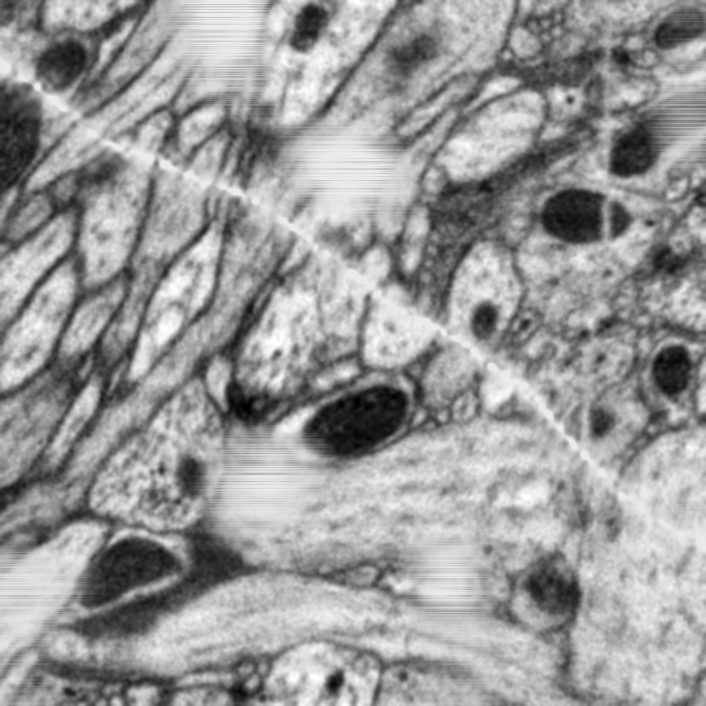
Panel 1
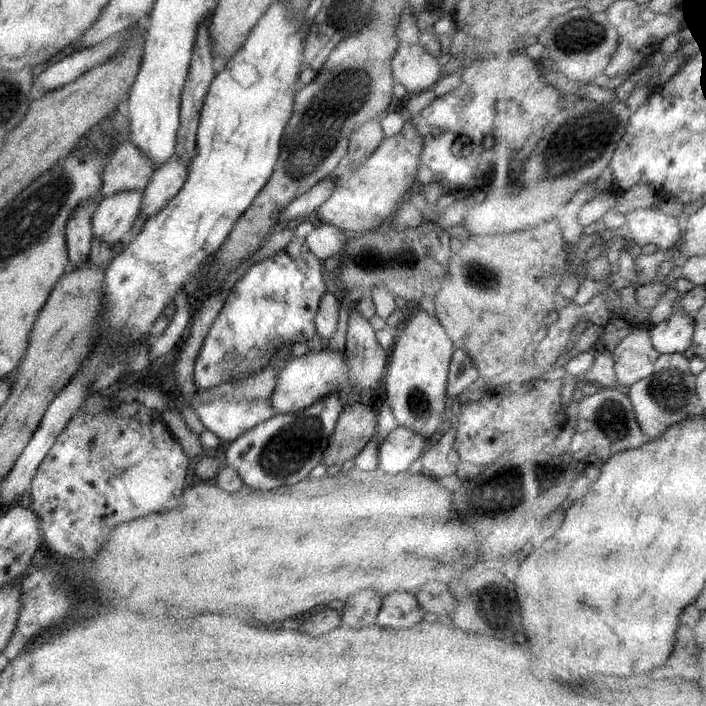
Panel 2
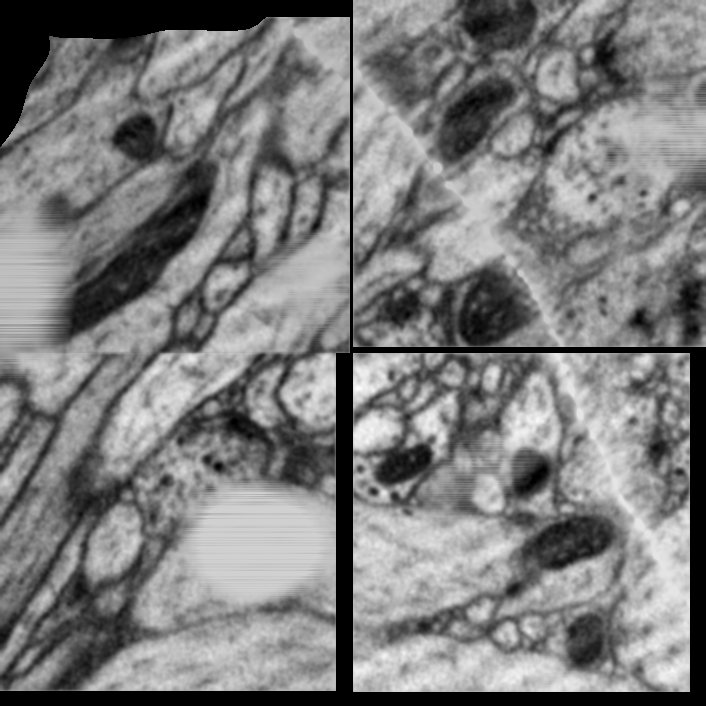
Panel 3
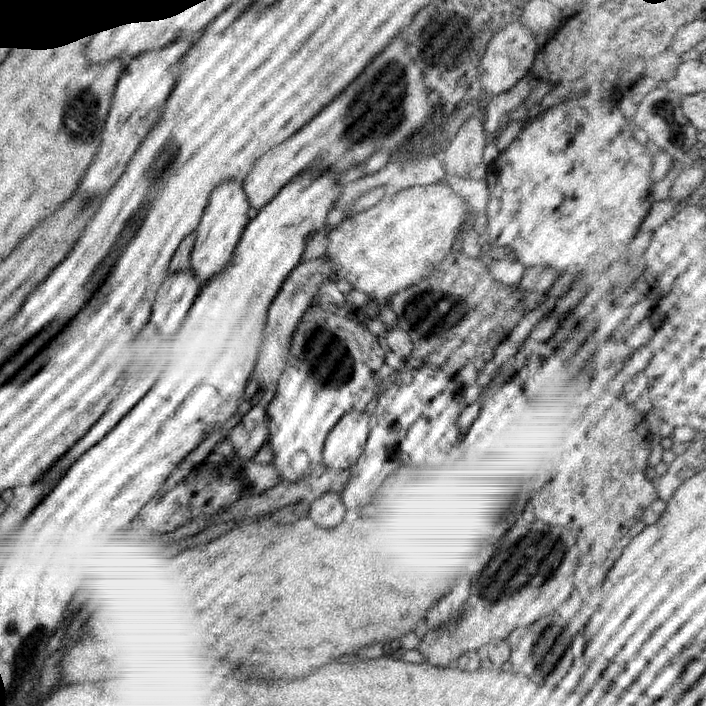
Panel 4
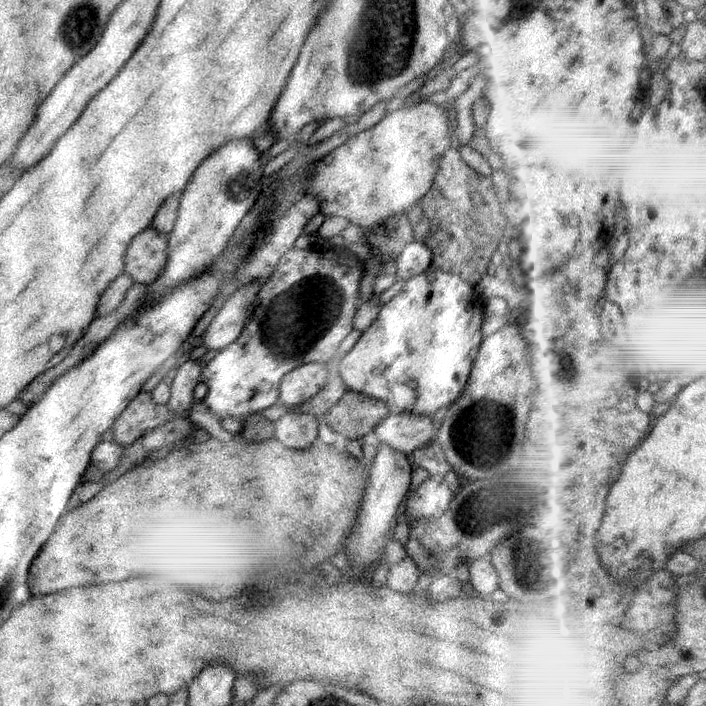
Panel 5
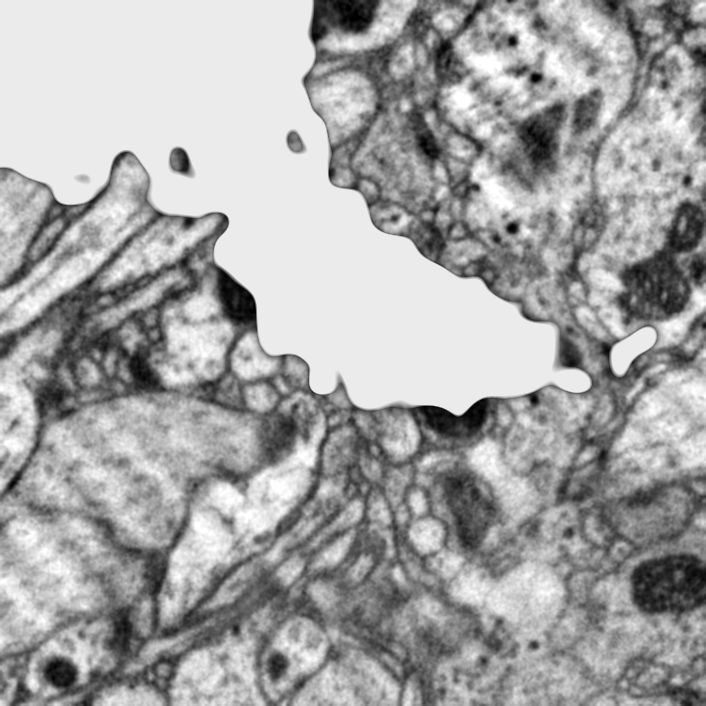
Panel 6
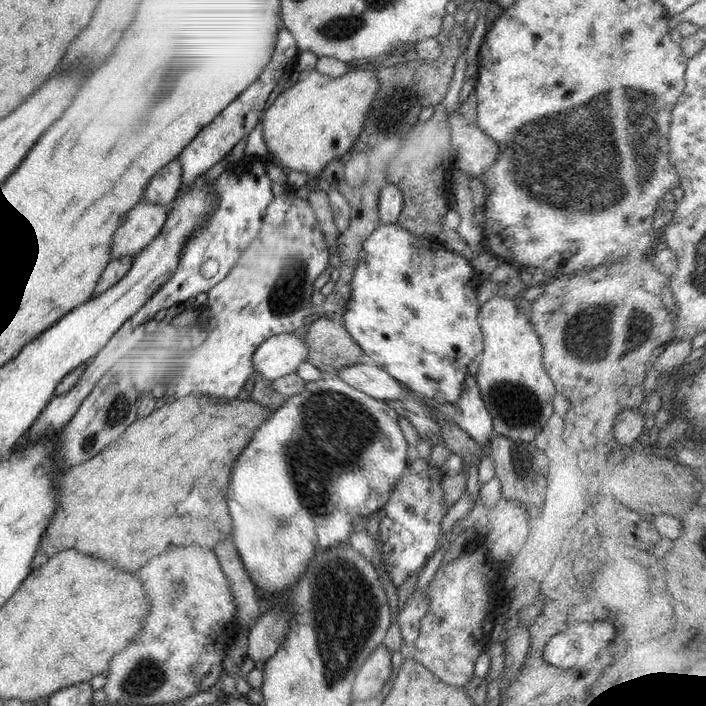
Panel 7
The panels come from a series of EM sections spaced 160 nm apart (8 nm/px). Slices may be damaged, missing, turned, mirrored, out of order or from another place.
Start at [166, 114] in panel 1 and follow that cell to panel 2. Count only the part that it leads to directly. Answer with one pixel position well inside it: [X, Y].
[78, 236]

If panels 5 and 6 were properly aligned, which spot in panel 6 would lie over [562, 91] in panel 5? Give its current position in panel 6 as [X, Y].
[539, 82]

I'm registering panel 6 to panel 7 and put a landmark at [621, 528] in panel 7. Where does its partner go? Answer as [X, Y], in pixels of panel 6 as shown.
[552, 545]

